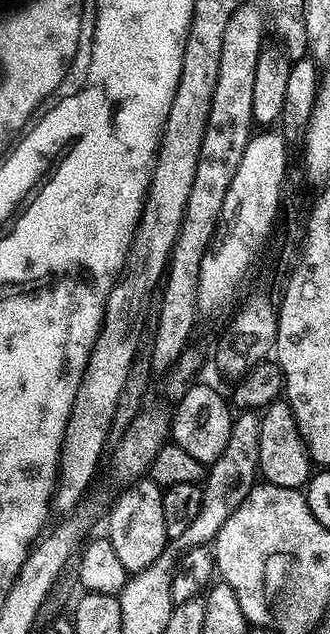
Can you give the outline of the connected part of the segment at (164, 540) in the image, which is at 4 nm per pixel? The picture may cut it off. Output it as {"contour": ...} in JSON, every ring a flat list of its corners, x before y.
{"contour":[[140,478,122,489,107,513,107,539,111,546,115,546,115,554,130,574,155,562,169,541,164,525,162,494,163,490,153,480]]}

